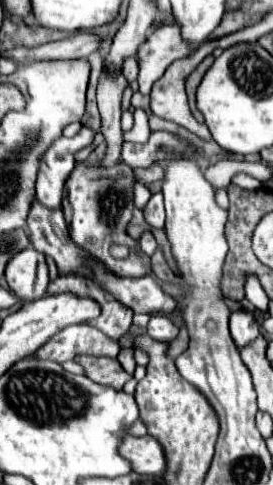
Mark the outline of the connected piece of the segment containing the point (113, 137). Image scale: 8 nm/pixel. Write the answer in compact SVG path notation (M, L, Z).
M104 67L98 81L98 109L102 117L100 133L108 141L108 155L102 159L102 165L114 165L120 161L120 147L124 141L120 129L120 105L126 87L128 81L122 71L110 71Z

